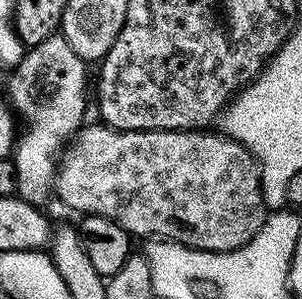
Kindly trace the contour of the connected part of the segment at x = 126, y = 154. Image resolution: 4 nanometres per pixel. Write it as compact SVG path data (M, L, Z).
M97 121L94 122L94 127L89 127L90 125L82 126L81 130L77 132L75 138L70 142L67 150L64 152L63 158L60 160L57 169L57 182L55 184L55 195L56 198L61 198L67 206L73 211L81 211L82 216L87 215L98 215L99 217L107 217L111 221L115 221L119 226L122 227L124 231L128 231L130 236L137 237L137 235L149 235L145 237L152 237L153 239L167 239L170 243L181 243L184 247L194 247L200 251L233 251L239 249L243 245L247 245L256 233L259 232L260 227L265 221L267 214L267 208L265 202L263 201L263 189L261 188L261 169L257 165L257 160L254 159L246 147L239 145L239 141L230 139L228 135L224 133L216 133L217 135L205 135L204 130L199 131L117 131L113 127L106 127L104 123Z

